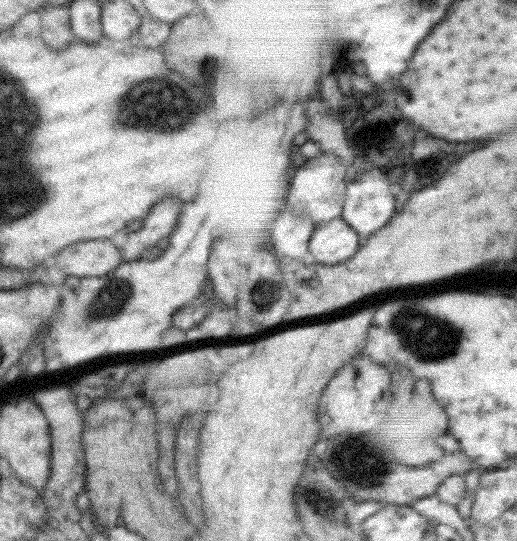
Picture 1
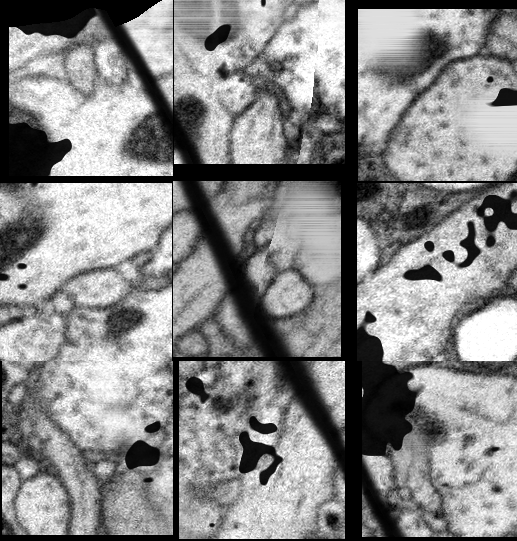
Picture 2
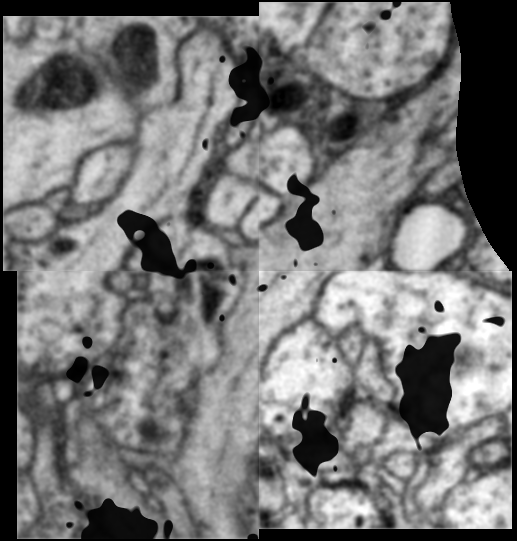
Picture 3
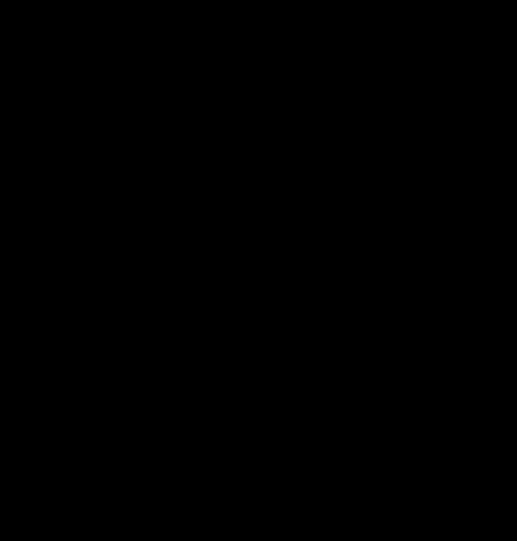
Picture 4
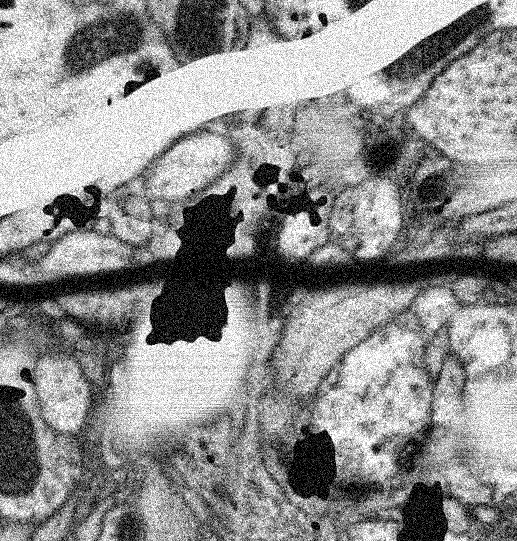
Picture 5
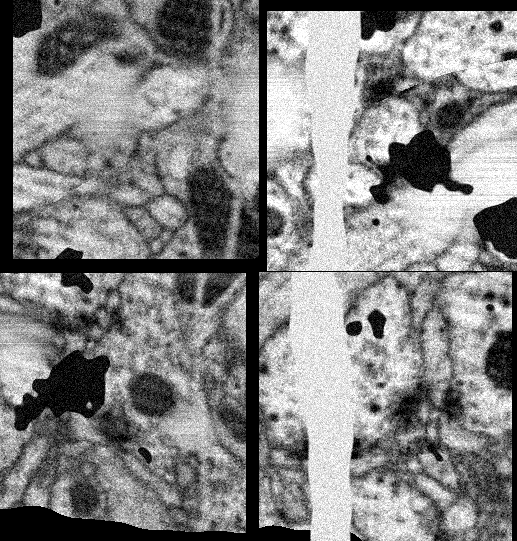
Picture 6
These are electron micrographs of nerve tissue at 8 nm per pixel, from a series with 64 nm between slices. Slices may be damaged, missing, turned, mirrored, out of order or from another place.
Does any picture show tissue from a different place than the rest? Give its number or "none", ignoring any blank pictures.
none

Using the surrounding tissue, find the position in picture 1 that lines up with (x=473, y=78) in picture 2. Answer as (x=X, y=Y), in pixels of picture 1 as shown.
(x=481, y=15)

